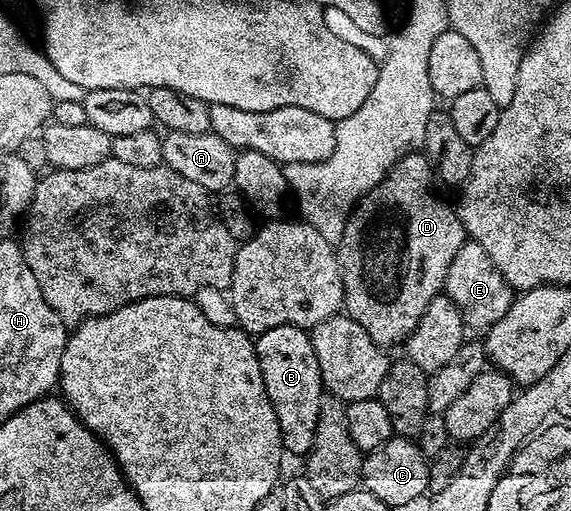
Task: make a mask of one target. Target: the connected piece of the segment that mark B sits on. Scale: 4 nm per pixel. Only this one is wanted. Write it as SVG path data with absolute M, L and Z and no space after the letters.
M284 324L261 333L256 337L255 347L267 398L271 398L275 418L279 418L281 447L288 455L290 452L304 458L313 449L315 426L319 422L319 402L323 395L319 358L315 358L312 335L306 329Z

